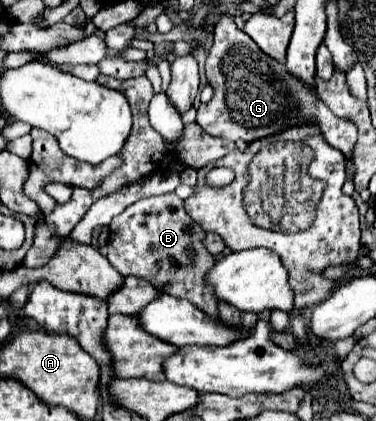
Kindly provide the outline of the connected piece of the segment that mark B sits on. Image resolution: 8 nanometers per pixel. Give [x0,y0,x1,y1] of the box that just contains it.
[109,193,217,317]

